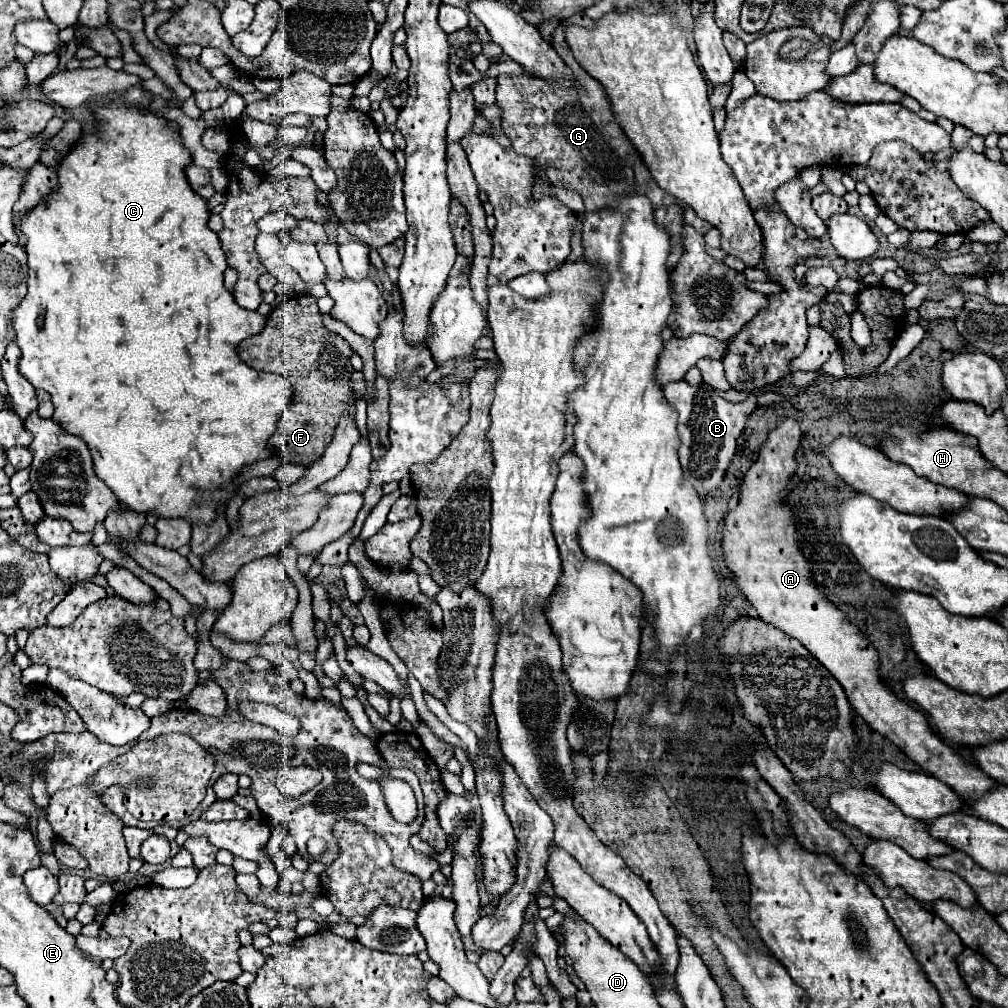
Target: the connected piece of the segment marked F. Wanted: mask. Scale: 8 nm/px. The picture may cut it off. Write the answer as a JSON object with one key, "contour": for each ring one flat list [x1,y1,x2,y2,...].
{"contour":[[302,294,302,296,294,296,294,298,286,300,284,306,276,308,268,316,266,326,258,336,252,336,238,346,238,354,250,368,262,370,262,372,274,372,274,374,280,374,286,380,290,380,292,402,284,410,282,418,278,420,276,434,268,440,272,444,270,446,272,456,280,458,282,464,300,464,300,466,308,466,310,462,320,458,324,448,330,444,330,438,334,434,334,428,336,428,342,412,346,412,346,408,350,408,350,396,354,396,354,390,350,386,350,376,354,370,350,364,352,348,348,346,348,342,344,338,340,338,338,334,328,332,324,328,314,296]]}

